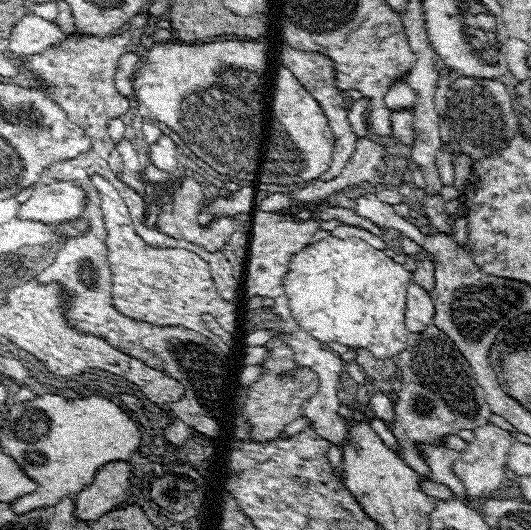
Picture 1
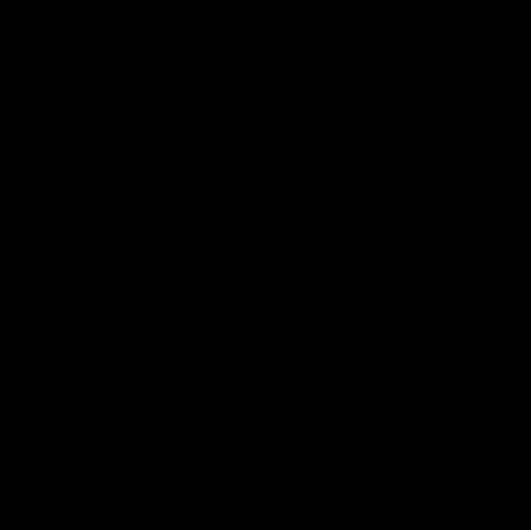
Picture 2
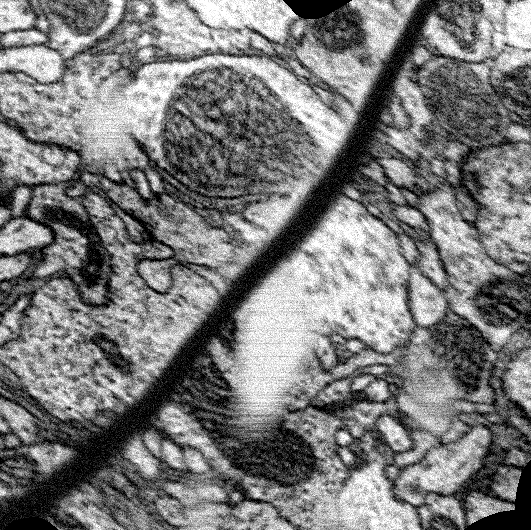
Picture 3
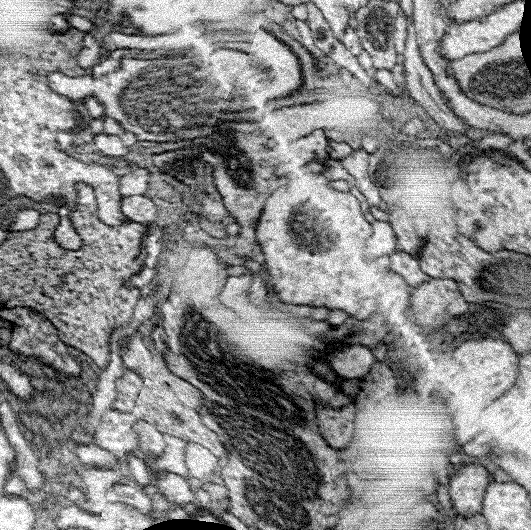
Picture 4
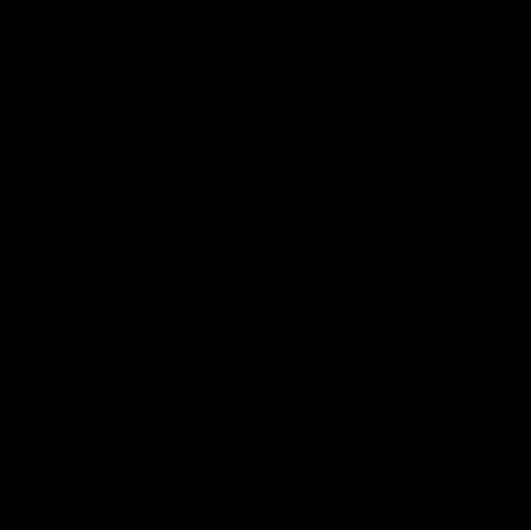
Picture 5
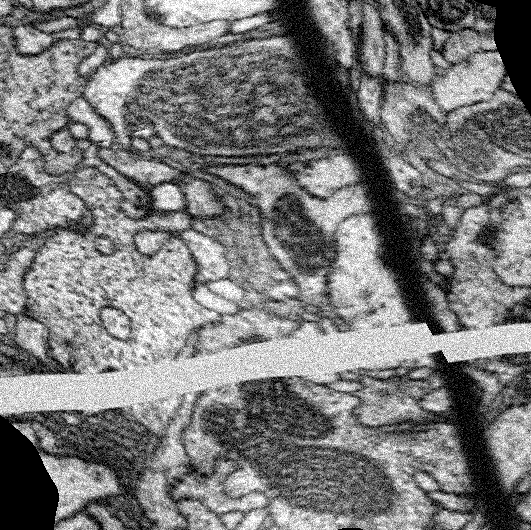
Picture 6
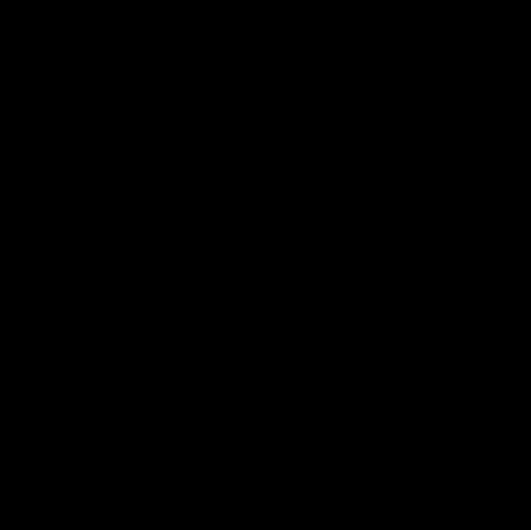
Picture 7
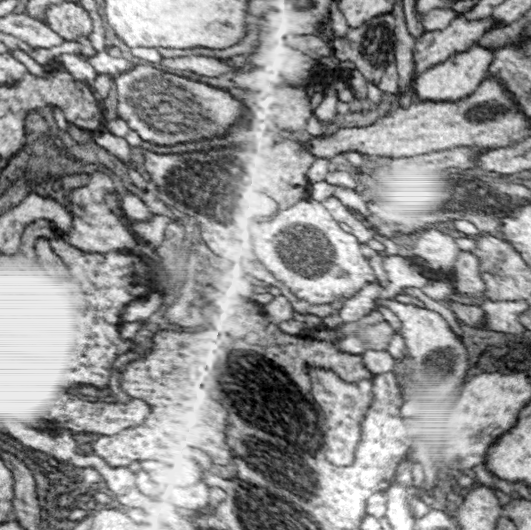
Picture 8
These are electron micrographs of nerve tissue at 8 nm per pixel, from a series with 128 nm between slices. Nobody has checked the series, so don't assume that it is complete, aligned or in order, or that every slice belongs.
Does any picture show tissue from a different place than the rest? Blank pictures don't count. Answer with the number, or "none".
none

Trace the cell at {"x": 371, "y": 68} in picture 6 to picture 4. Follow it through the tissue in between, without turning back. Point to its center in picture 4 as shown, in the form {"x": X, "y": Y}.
{"x": 400, "y": 37}

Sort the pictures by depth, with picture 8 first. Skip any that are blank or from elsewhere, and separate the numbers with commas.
8, 4, 6, 3, 1

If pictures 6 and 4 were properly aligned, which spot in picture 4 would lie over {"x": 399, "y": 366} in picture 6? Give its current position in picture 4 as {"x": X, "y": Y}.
{"x": 319, "y": 315}

